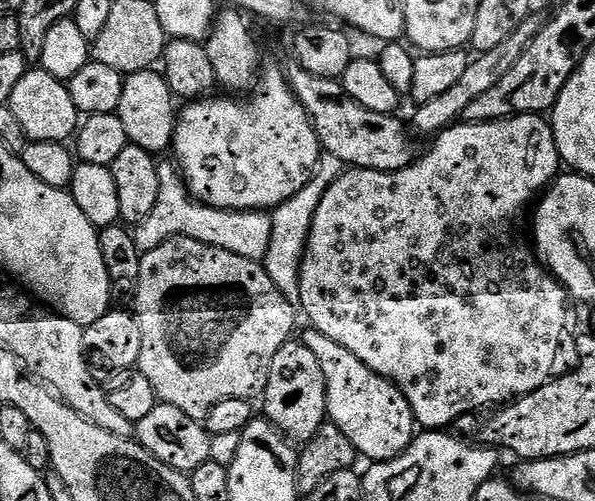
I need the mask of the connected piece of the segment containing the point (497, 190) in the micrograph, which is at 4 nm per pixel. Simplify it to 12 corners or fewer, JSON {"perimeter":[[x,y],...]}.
{"perimeter":[[539,114],[347,168],[310,327],[420,429],[552,379],[567,289],[523,215]]}

